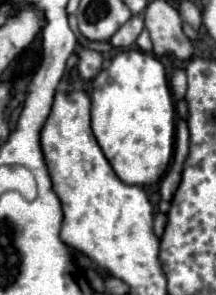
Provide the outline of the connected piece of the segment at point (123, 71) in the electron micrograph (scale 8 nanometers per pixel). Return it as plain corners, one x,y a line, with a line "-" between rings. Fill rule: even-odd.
130,48
120,52
92,82
92,130
118,178
146,186
158,182
174,152
174,100
158,58

